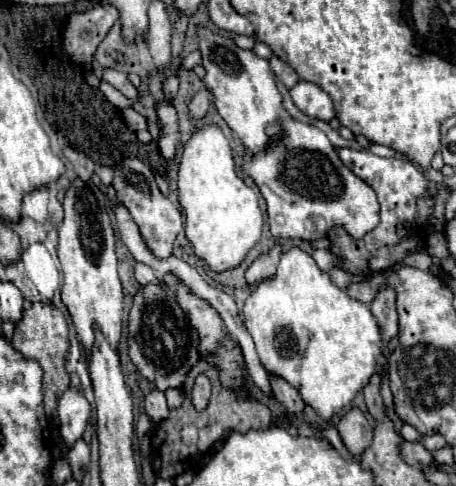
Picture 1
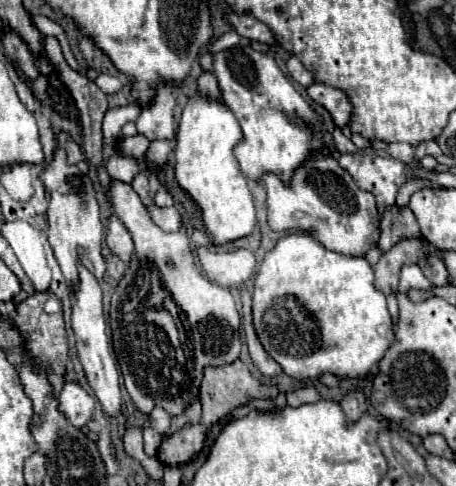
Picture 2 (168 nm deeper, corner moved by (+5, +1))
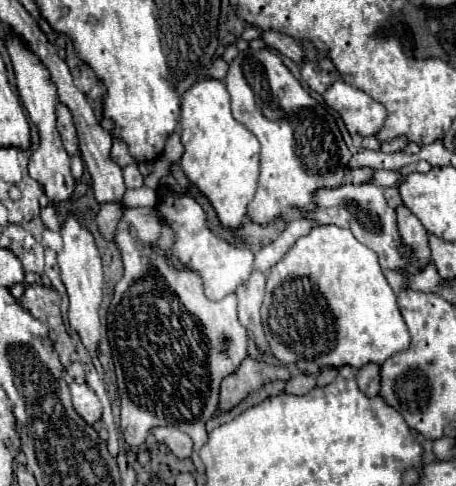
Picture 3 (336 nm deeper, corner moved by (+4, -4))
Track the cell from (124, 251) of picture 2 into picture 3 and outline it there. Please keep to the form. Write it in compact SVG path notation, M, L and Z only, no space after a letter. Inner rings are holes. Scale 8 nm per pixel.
M116 202L102 204L96 222L98 222L98 228L100 228L100 232L102 232L104 238L108 238L108 240L114 238L116 226L118 226L118 222L122 218L122 212L124 212L124 208L120 204L116 204Z

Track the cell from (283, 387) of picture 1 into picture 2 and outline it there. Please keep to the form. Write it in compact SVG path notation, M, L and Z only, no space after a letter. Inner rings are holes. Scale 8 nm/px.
M245 289L241 293L241 303L243 303L243 331L245 331L245 339L247 339L247 347L249 347L249 355L253 365L261 371L261 375L265 377L277 377L283 373L283 369L279 367L279 363L263 349L263 345L259 343L255 329L251 325L251 293Z

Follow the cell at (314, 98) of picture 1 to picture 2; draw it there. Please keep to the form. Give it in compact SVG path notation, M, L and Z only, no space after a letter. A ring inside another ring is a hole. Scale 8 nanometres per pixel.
M313 83L313 85L307 87L307 95L309 95L315 103L323 105L323 107L331 113L333 123L335 123L337 127L343 127L343 125L349 123L351 103L349 103L349 99L347 99L347 95L345 95L343 91L333 89L333 87L329 87L329 85L323 85L323 83Z

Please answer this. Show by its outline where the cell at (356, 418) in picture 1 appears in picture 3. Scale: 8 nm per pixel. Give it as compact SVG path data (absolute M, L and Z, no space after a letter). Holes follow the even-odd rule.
M370 362L358 370L358 386L368 396L376 396L380 392L380 366Z

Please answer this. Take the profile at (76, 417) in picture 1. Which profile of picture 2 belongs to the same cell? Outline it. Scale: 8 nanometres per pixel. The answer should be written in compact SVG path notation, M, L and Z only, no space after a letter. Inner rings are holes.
M65 383L63 391L59 393L59 411L75 429L81 429L91 419L93 407L95 399L79 383Z

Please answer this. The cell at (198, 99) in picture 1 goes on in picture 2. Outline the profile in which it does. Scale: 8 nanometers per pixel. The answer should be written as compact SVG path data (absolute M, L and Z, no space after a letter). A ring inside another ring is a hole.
M201 73L201 77L197 79L197 85L199 85L199 95L201 97L217 101L217 97L219 97L219 85L217 85L217 79L215 79L213 73Z

